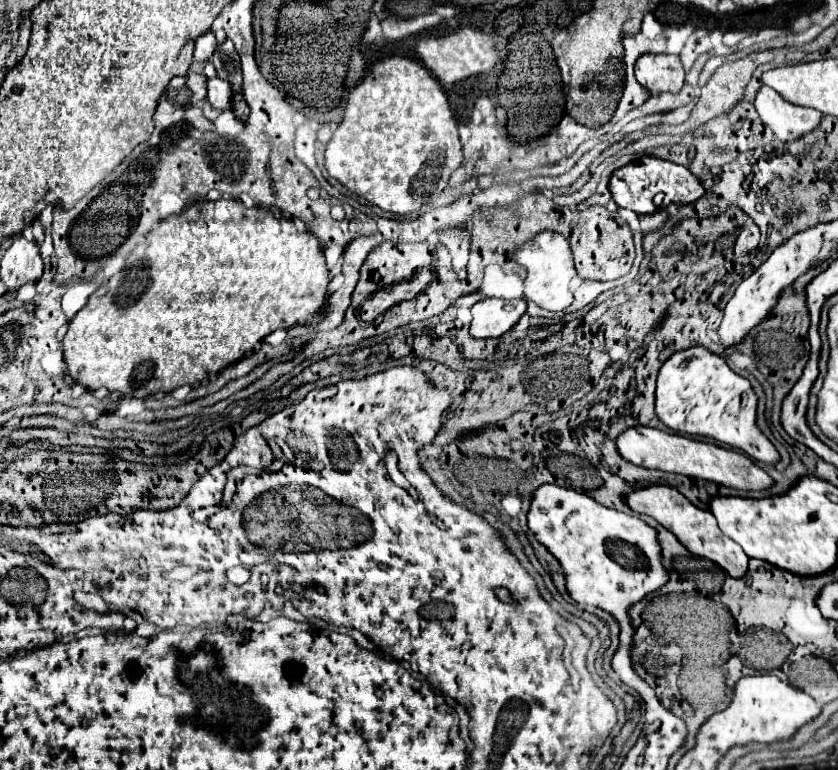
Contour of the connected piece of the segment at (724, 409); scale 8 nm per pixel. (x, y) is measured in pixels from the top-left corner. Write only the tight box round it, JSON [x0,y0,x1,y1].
[655,346,781,464]

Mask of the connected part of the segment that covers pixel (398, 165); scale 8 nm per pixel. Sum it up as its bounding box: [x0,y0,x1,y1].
[325,56,461,216]

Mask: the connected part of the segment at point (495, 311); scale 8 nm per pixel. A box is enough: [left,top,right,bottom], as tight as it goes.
[471,298,527,338]

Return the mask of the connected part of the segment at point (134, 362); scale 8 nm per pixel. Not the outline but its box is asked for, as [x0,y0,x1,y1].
[63,200,329,398]

